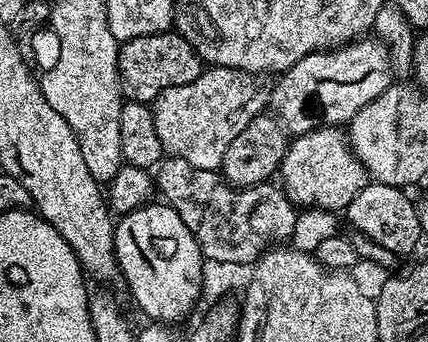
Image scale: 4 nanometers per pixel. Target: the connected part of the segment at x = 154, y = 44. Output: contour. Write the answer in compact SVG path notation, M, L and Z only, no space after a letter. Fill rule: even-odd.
M174 29L149 37L133 37L119 49L119 85L124 96L137 103L150 104L165 89L173 89L173 85L189 85L204 70L202 57Z

